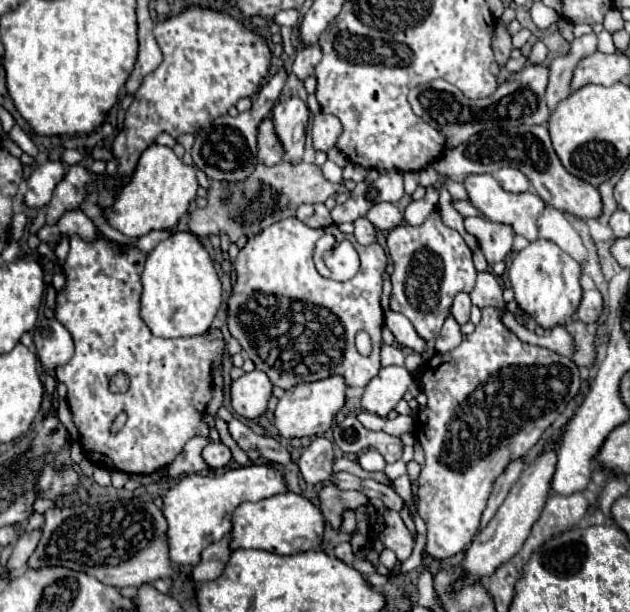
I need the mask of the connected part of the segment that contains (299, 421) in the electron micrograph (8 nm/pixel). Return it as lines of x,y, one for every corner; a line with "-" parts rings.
326,377
314,383
300,383
288,389
274,409
274,427
280,433
280,437
300,439
300,437
324,435
324,431
330,429
336,413
344,405
344,389
346,385
342,377

